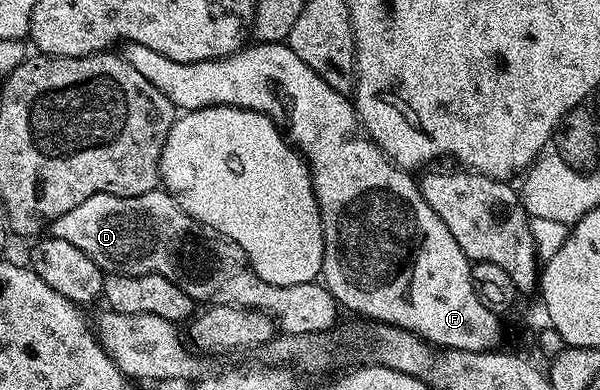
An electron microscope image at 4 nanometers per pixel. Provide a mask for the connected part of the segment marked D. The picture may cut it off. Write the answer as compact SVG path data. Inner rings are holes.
M160 187L153 191L145 191L145 195L133 195L132 197L118 197L108 193L94 193L85 199L85 203L77 203L73 211L67 211L61 215L61 219L51 222L49 226L50 236L57 239L65 239L67 243L73 243L75 247L81 247L93 263L103 270L104 274L120 273L121 275L161 275L169 279L185 295L189 295L204 306L209 305L236 305L237 307L249 307L262 313L267 313L275 322L279 333L289 335L305 335L306 333L327 333L330 325L341 314L341 306L335 300L335 296L327 290L327 286L318 280L309 283L297 283L289 287L281 287L273 283L265 283L252 267L251 260L246 249L243 249L233 239L229 239L220 233L200 231L199 222L194 221L171 198L166 189Z

